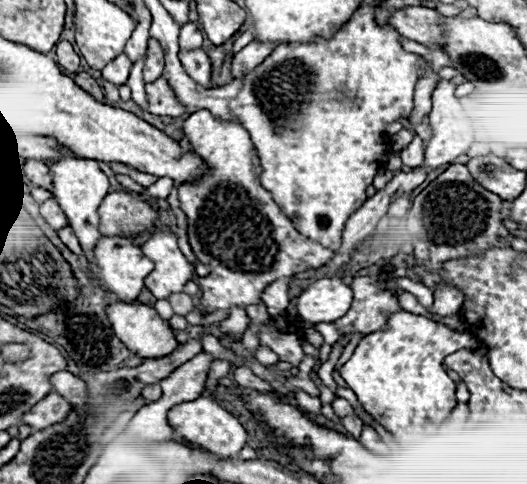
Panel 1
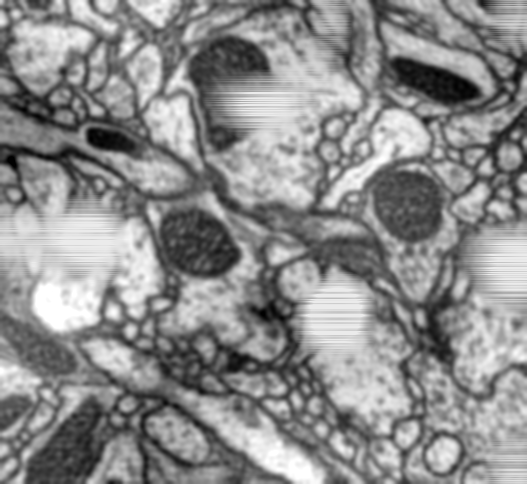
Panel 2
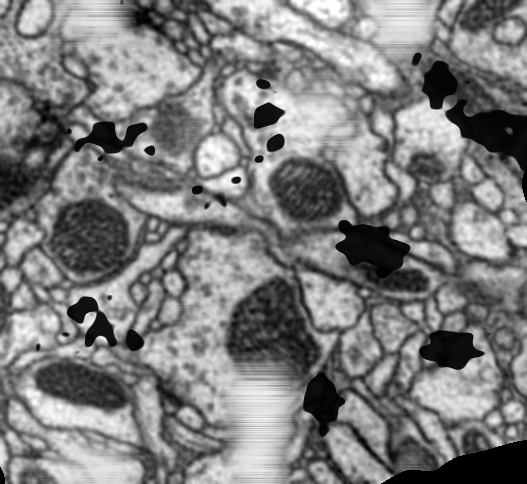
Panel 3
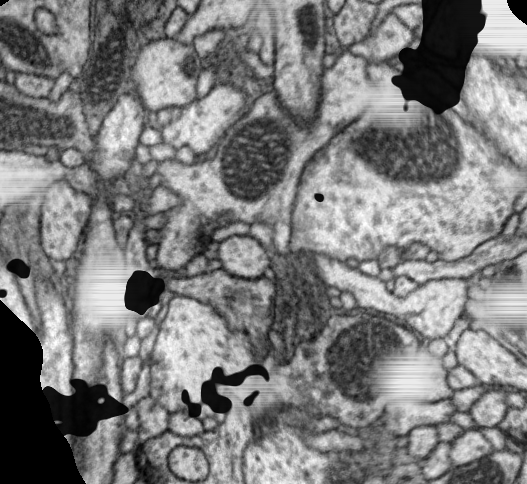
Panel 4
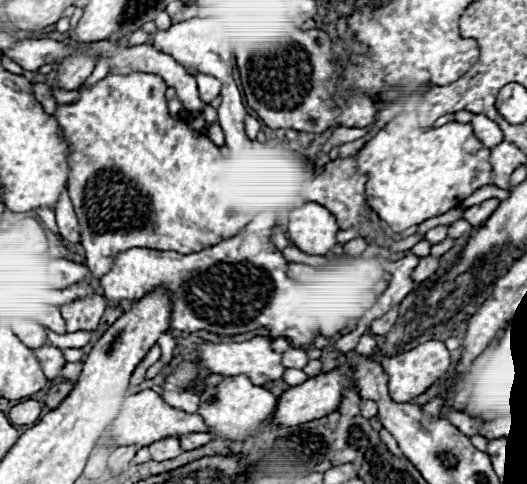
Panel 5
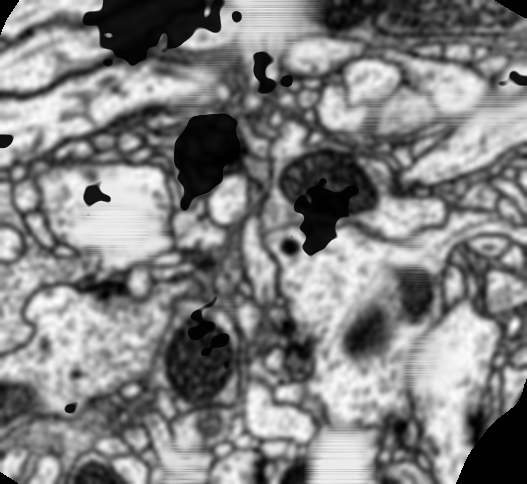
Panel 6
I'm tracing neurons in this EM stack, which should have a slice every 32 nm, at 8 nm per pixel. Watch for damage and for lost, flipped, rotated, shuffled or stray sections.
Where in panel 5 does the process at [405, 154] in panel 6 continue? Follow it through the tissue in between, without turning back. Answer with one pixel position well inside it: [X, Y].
[167, 343]

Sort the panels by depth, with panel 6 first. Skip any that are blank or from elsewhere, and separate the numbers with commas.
6, 1, 5, 4, 2, 3

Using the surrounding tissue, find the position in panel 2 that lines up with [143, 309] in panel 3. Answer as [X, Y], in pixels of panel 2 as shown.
[360, 134]

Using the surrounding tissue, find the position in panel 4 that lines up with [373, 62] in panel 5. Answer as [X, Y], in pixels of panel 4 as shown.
[304, 437]

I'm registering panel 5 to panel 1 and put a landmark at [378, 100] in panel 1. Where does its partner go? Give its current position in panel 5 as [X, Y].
[145, 114]

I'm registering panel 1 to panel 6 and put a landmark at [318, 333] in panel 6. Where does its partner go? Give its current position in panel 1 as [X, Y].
[373, 138]

